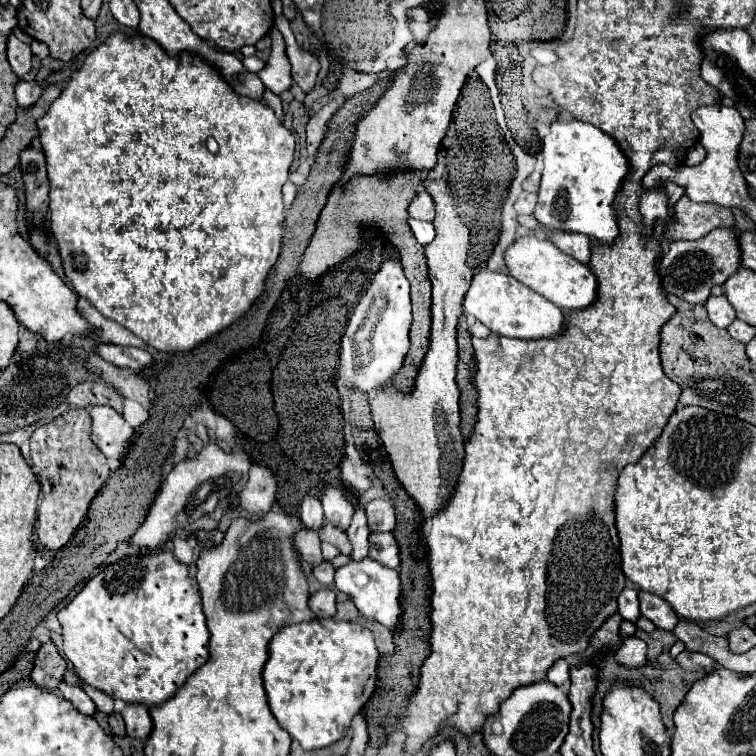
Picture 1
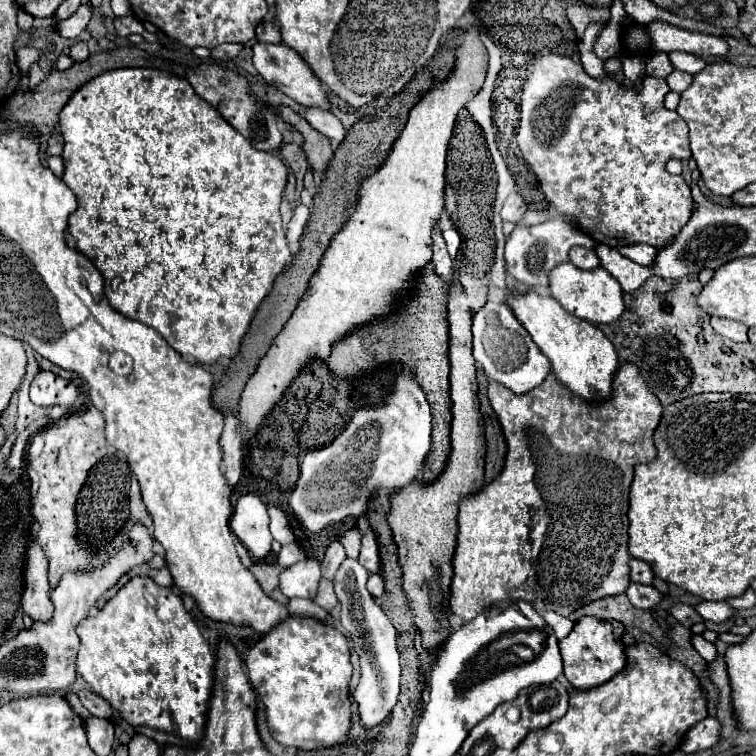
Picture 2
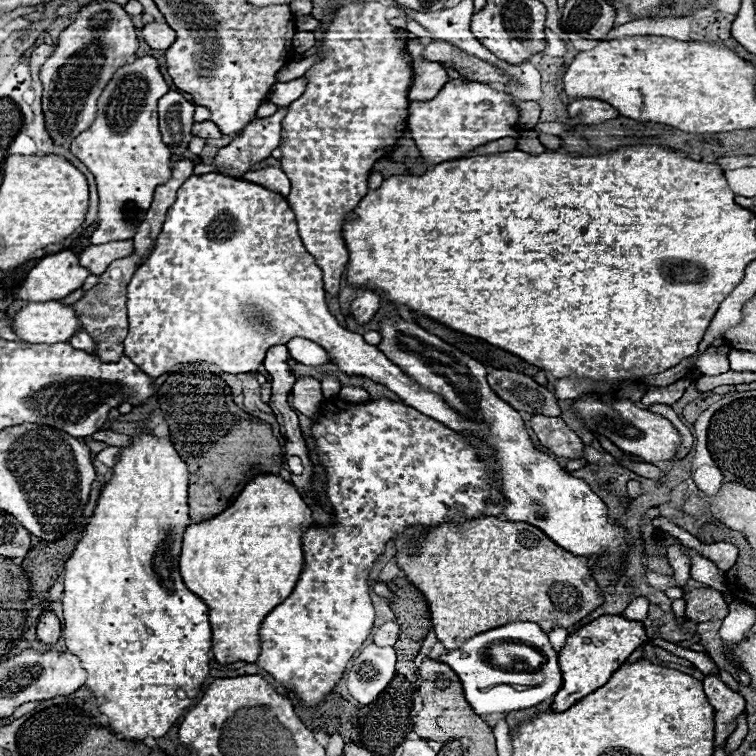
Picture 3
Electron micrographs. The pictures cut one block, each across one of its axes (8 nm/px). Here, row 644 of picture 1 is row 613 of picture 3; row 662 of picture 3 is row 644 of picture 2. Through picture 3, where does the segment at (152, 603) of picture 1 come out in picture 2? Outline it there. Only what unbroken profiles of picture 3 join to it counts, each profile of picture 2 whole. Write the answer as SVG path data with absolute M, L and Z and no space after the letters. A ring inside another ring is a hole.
M136 576L104 604L98 616L78 624L78 636L78 674L98 696L108 700L128 724L178 734L186 740L202 740L206 728L204 714L208 712L214 688L214 658L198 624L184 610L180 596L170 588L160 588L152 578Z

